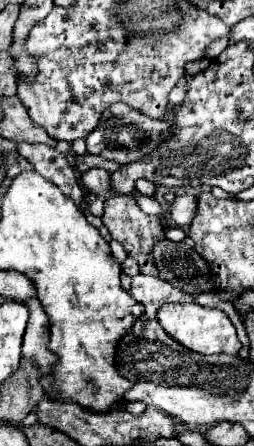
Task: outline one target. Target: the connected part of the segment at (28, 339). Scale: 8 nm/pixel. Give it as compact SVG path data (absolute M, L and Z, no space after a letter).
M35 296L29 300L23 300L21 304L25 304L31 312L29 322L27 322L27 330L23 336L23 356L33 358L39 364L41 374L49 374L53 364L57 362L57 356L47 348L47 344L49 344L49 318L47 318L41 302Z

